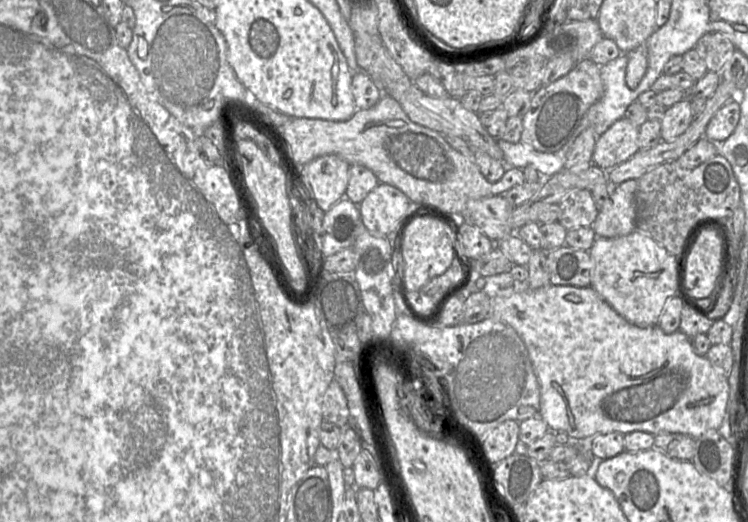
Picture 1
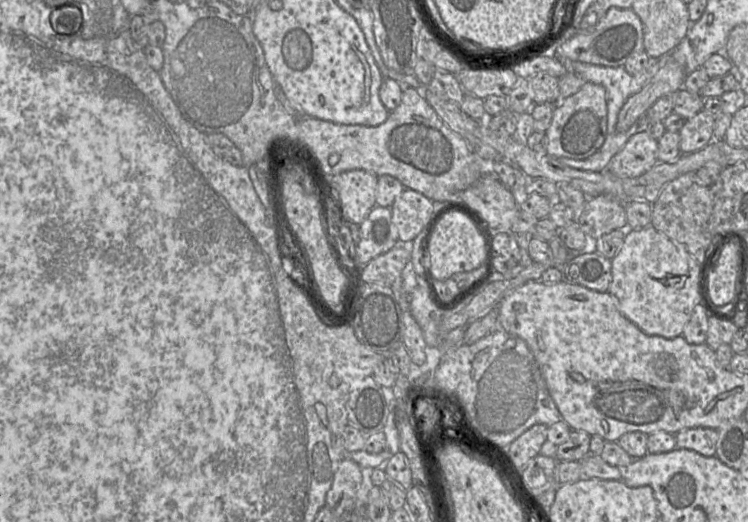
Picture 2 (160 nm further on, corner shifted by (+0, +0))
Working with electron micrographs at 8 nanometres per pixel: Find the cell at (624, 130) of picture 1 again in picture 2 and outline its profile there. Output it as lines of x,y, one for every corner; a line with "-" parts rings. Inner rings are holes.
636,131
612,157
607,170
618,177
638,177
658,162
657,150
657,140
646,131

